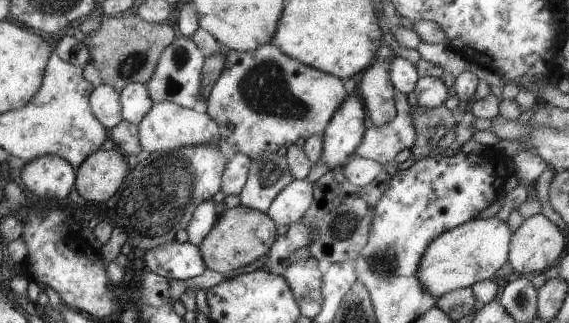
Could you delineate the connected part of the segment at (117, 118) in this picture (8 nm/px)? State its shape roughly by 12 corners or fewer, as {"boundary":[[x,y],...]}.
{"boundary":[[102,83],[89,97],[108,131],[123,120],[120,94]]}

